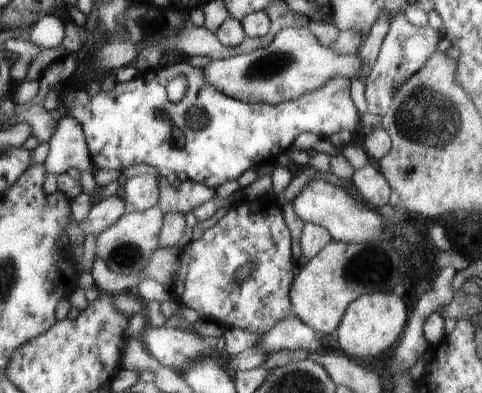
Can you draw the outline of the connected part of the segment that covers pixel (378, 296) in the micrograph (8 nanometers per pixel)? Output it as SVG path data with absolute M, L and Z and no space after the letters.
M390 292L368 293L359 296L347 308L338 328L338 344L342 352L354 358L376 358L386 352L402 334L408 318L404 302L396 294Z

